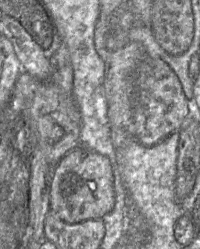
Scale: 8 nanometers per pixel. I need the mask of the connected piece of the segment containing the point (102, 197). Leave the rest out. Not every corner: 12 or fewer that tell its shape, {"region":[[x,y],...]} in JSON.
{"region":[[77,147],[53,168],[50,210],[69,224],[115,205],[108,157]]}

